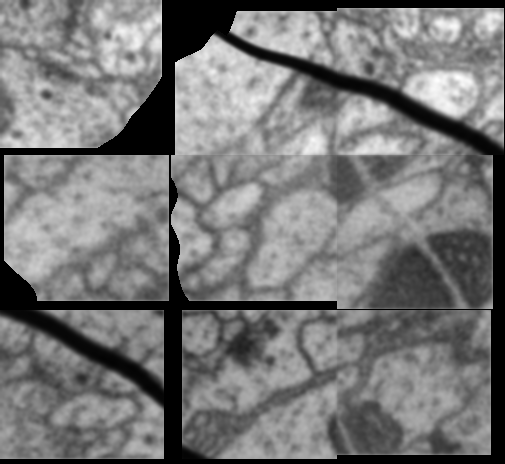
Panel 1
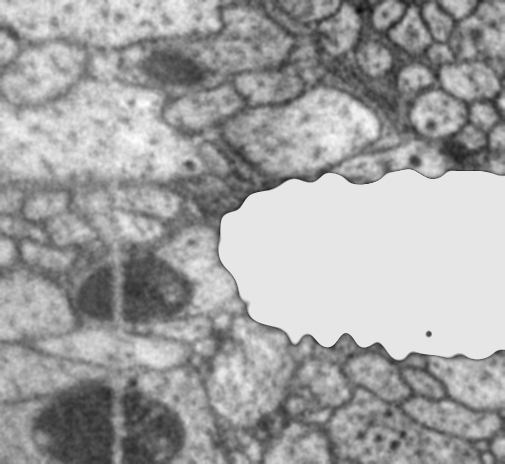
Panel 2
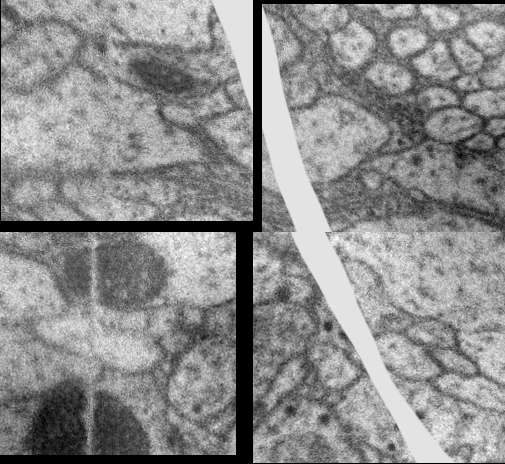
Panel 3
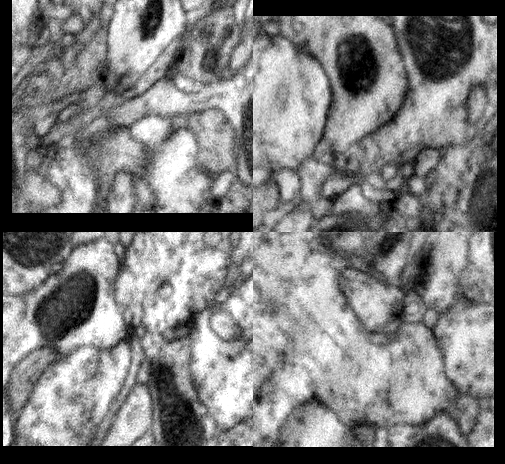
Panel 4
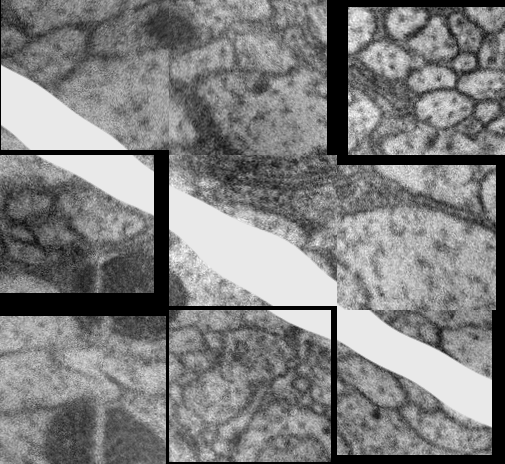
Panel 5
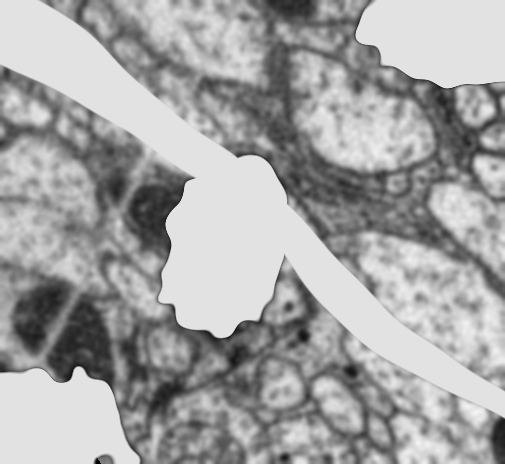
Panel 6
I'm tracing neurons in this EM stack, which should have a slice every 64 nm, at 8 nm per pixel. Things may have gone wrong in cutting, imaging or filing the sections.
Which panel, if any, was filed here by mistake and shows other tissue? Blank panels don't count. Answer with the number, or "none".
4

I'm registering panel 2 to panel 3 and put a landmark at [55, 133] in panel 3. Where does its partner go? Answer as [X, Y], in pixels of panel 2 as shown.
[67, 144]

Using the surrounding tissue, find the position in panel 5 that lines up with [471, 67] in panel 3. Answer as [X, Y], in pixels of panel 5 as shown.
[469, 42]

